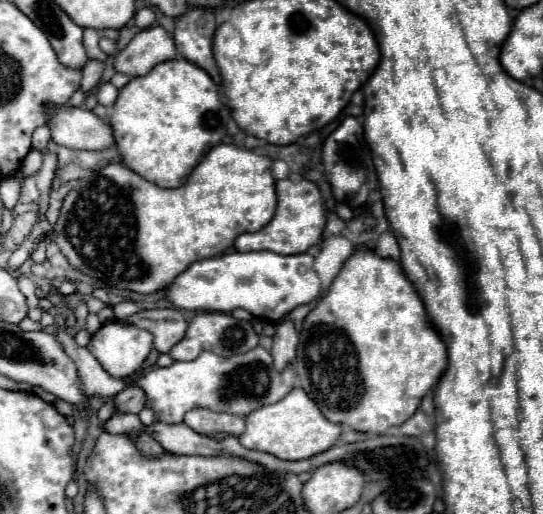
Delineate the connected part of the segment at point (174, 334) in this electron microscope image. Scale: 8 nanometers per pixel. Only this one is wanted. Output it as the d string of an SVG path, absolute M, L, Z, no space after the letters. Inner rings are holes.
M154 309L154 311L140 311L136 315L130 315L126 319L120 319L122 323L134 325L138 329L150 331L154 335L154 347L160 353L168 353L172 345L176 345L184 333L186 333L186 319L178 309Z

